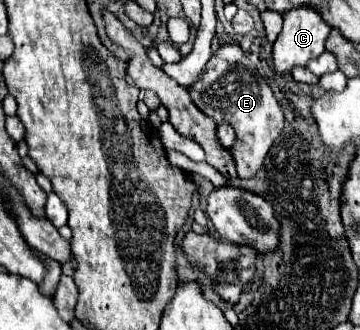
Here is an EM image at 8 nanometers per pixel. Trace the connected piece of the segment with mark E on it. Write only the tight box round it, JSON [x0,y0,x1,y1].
[188,45,284,179]

